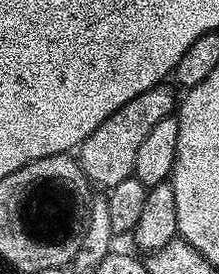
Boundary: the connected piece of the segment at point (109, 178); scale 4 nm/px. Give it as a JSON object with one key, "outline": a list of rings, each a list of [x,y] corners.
{"outline":[[[169,85],[153,86],[148,92],[140,92],[136,100],[128,100],[124,108],[112,112],[92,136],[88,136],[76,151],[78,163],[82,165],[82,172],[98,188],[109,188],[120,184],[120,180],[131,177],[136,164],[136,151],[140,144],[148,137],[148,132],[160,124],[160,120],[171,117],[176,110],[176,94],[169,90]]]}

